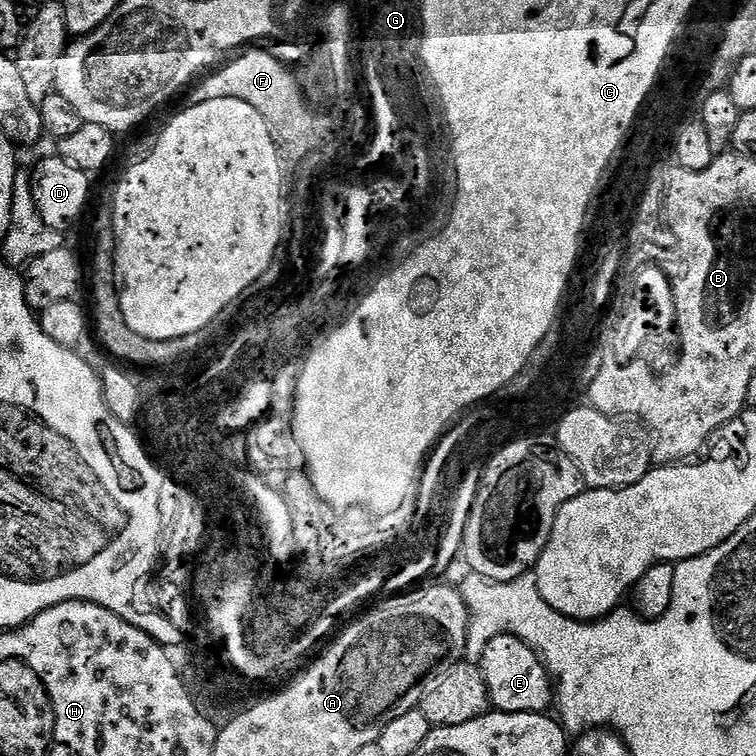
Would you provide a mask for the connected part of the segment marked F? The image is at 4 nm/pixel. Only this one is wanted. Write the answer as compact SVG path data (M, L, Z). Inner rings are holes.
M247 52L240 54L245 56L230 61L225 68L218 69L213 76L205 75L187 93L187 103L193 105L214 102L218 98L238 98L262 114L276 142L282 142L292 156L304 156L304 152L308 152L308 148L312 148L312 144L316 144L316 139L320 137L320 120L312 120L312 116L308 116L308 108L304 108L300 92L296 92L296 84L292 84L292 76L288 76L289 65L285 61L280 61L268 52Z

